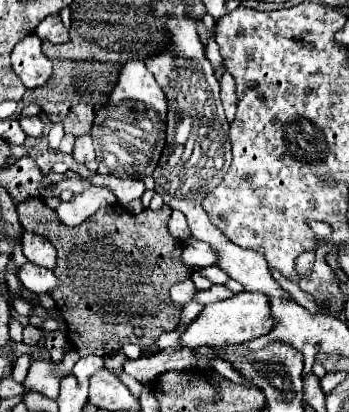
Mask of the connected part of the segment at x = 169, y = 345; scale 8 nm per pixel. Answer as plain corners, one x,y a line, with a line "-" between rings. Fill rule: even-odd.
187,323
181,325
177,331
171,331
171,333
165,333
159,337
159,341
155,343
157,349
179,349
179,335
183,335
183,331
187,331

